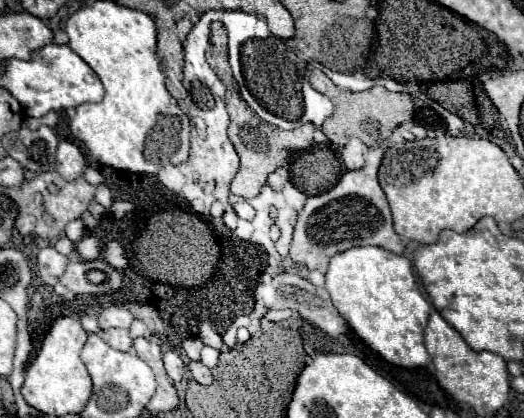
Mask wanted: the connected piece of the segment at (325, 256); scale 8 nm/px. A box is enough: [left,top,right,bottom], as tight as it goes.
[291,147,405,273]

